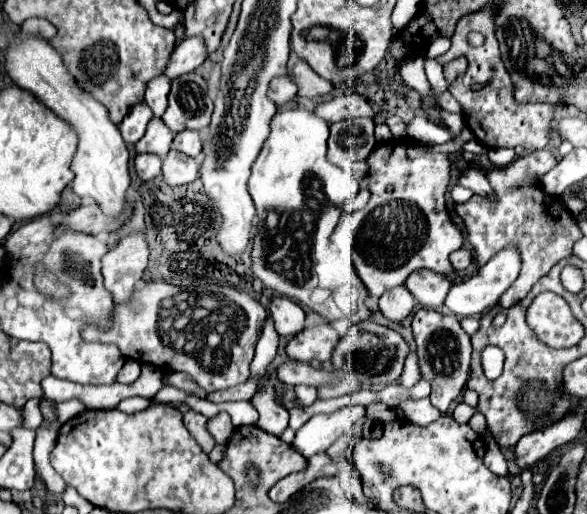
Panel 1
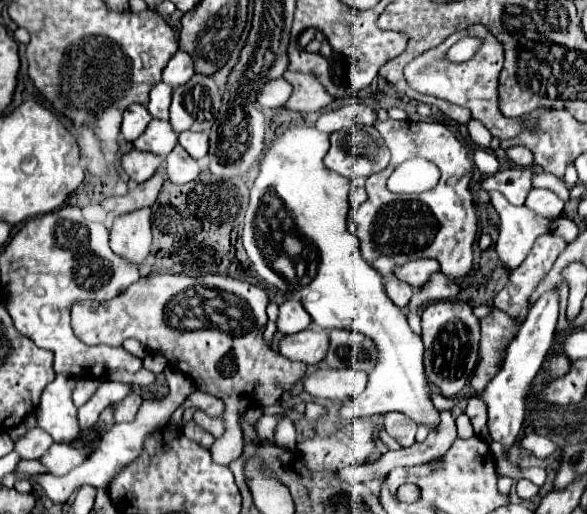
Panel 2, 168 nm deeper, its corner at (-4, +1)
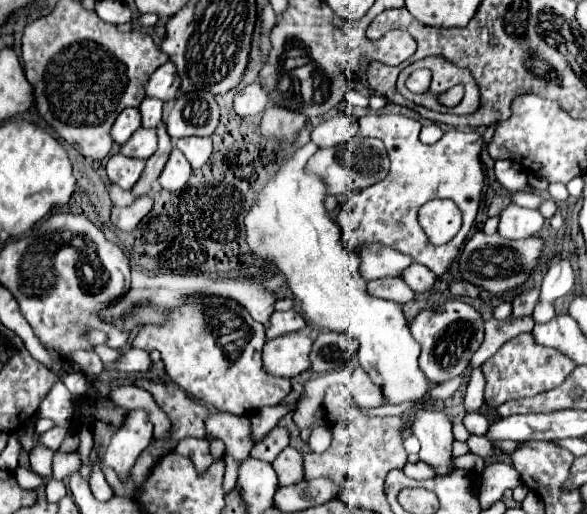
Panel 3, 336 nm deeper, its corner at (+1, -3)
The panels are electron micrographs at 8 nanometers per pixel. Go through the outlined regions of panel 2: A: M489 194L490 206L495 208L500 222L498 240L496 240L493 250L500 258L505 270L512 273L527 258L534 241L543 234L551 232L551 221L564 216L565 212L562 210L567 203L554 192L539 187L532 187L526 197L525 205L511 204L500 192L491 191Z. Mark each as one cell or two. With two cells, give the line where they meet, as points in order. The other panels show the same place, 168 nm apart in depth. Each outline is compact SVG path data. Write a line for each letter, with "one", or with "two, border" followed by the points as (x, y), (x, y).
A: two, border (525, 205), (538, 213), (551, 220)

